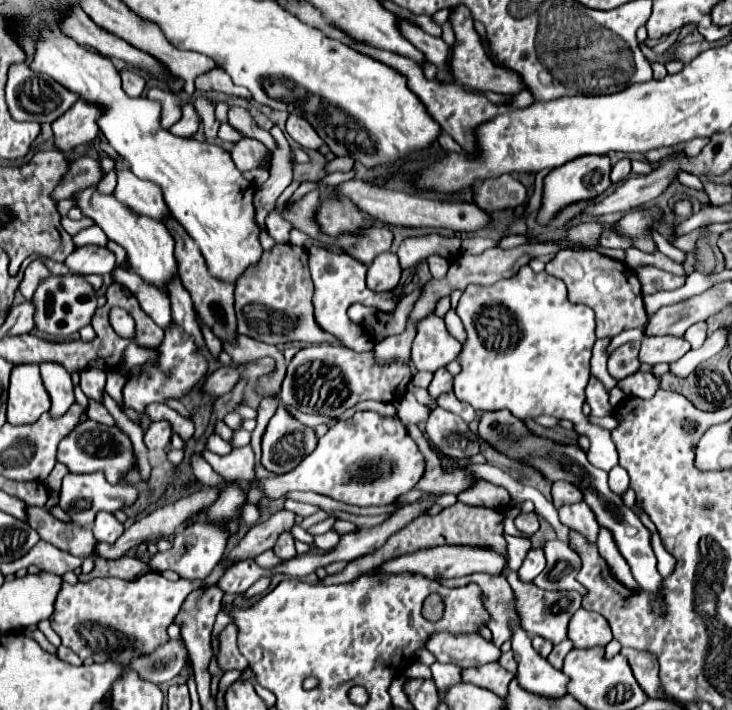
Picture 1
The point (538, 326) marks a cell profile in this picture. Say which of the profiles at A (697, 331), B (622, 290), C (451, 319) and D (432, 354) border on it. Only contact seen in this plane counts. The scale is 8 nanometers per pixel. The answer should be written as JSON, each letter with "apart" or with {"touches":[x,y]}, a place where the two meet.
{"A":"apart","B":{"touches":[574,302]},"C":{"touches":[462,325]},"D":{"touches":[458,350]}}

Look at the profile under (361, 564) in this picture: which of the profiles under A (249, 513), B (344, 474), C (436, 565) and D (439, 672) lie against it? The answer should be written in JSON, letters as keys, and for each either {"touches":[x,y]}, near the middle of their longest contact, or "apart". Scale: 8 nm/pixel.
{"A":"apart","B":"apart","C":{"touches":[443,544]},"D":"apart"}

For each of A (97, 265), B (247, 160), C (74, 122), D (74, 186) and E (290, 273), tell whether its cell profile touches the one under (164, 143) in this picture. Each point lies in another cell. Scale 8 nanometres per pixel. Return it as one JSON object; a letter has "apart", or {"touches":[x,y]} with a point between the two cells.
{"A":"apart","B":{"touches":[234,162]},"C":{"touches":[98,105]},"D":"apart","E":{"touches":[251,269]}}

